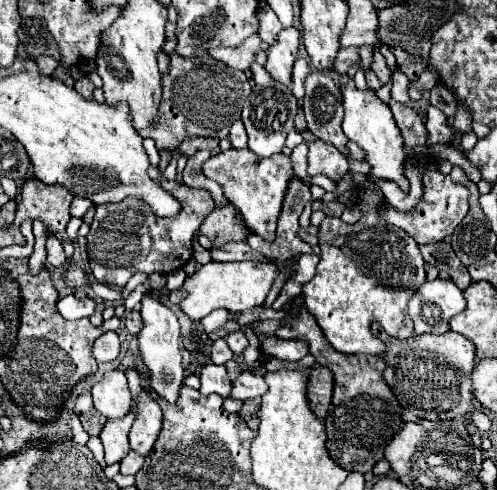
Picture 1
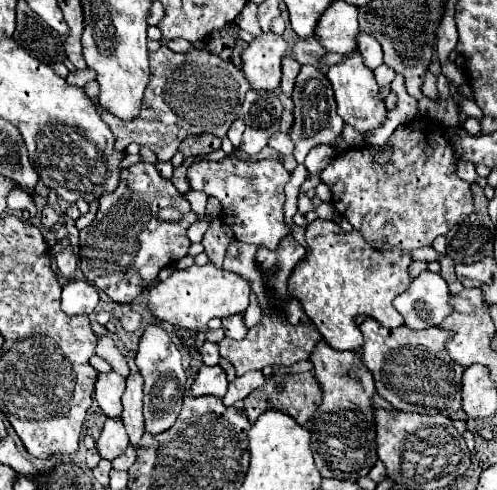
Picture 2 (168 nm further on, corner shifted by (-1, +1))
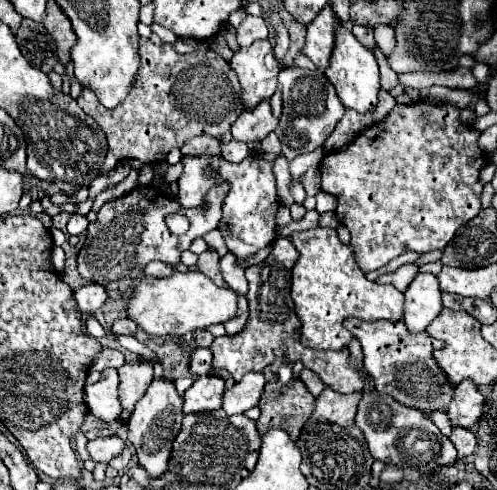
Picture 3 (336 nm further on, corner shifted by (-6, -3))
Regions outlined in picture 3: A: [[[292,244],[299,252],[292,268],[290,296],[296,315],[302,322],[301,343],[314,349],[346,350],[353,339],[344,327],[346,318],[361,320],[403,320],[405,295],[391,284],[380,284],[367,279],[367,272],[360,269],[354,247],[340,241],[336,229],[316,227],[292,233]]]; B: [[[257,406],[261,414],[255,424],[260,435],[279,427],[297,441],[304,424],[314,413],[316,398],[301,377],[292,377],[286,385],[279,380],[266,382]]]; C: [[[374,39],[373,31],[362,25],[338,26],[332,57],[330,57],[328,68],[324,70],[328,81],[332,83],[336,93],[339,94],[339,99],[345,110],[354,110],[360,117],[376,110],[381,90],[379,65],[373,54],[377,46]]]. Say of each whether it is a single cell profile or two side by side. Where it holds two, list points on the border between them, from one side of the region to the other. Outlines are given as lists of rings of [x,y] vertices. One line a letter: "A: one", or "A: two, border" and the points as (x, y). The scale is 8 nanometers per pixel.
A: one
B: one
C: two, border (351, 25), (351, 32), (372, 53)

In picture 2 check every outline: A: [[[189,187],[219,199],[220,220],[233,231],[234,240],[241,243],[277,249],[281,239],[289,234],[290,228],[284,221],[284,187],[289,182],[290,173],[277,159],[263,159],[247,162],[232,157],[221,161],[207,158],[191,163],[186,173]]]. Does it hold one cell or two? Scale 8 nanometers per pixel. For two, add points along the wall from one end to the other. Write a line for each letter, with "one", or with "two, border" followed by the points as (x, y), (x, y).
A: one

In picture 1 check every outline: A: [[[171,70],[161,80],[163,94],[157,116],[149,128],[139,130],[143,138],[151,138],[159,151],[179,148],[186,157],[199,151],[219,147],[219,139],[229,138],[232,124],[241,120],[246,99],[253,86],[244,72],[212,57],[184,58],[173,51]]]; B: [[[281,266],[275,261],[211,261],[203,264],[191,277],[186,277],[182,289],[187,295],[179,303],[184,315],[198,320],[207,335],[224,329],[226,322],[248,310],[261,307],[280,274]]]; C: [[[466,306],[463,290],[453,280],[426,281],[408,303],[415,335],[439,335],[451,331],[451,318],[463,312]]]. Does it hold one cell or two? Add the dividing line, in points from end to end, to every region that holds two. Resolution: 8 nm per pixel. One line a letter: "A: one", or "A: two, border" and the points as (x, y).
A: two, border (218, 139), (209, 136), (188, 135), (179, 144), (179, 147)
B: two, border (234, 317), (226, 307), (217, 307), (198, 320)
C: one

